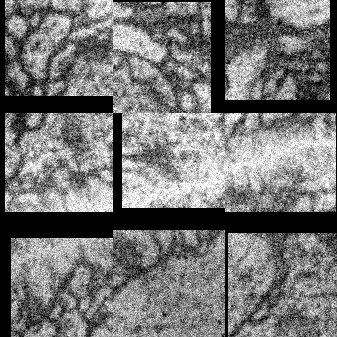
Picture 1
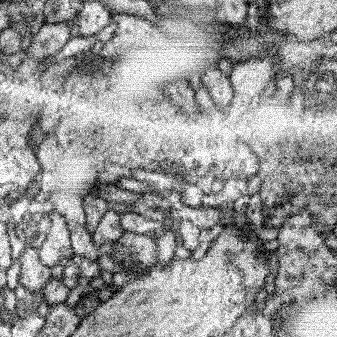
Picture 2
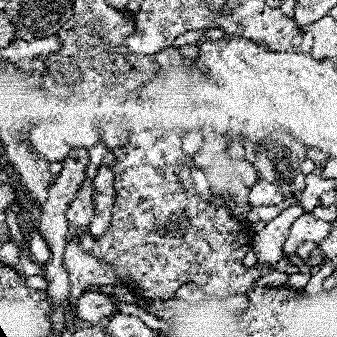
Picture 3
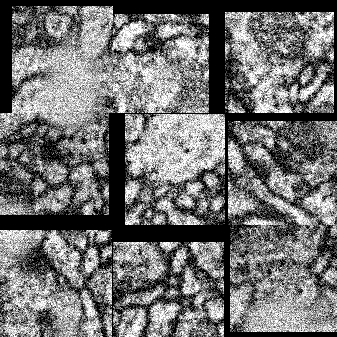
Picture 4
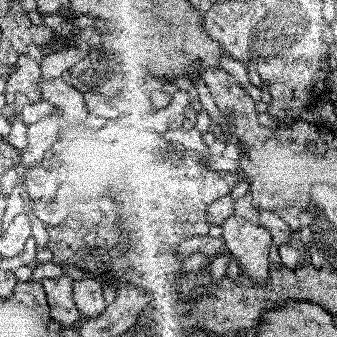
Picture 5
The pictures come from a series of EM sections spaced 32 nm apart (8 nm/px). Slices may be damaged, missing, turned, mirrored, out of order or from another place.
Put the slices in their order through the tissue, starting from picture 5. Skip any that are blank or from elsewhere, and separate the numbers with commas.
5, 4, 3, 2, 1

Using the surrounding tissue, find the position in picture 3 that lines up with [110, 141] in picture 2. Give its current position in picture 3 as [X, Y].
[197, 240]

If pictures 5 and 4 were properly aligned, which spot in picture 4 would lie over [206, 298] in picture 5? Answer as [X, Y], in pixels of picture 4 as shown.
[245, 184]

